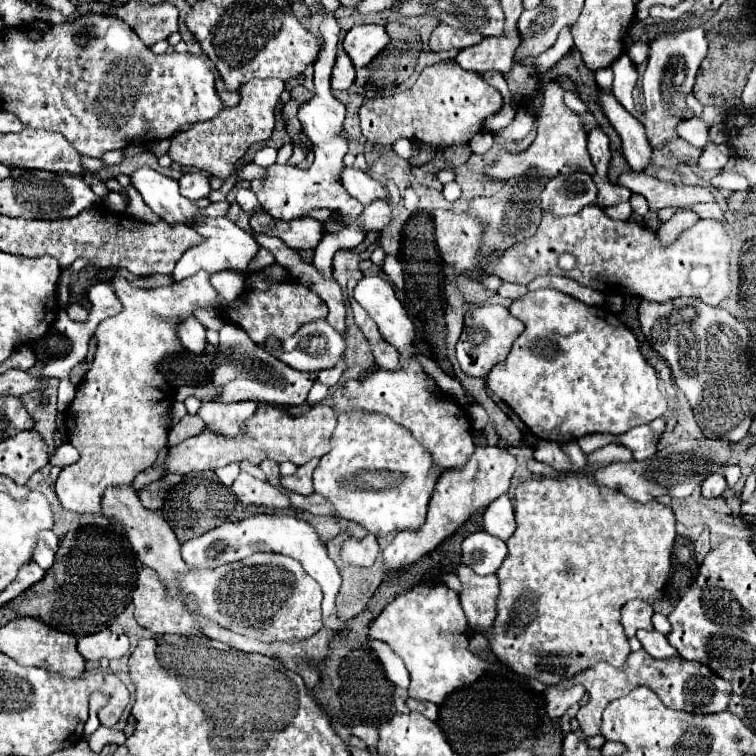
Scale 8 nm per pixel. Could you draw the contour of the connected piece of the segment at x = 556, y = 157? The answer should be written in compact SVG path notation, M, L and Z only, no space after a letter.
M551 82L547 86L547 90L543 92L545 94L545 100L541 106L543 114L539 114L539 122L537 122L539 124L537 138L523 152L511 154L511 152L503 150L495 162L485 166L487 176L499 178L499 180L509 180L513 176L523 176L523 174L553 178L553 176L559 176L565 172L577 172L577 170L593 176L595 168L593 168L591 156L587 152L587 132L581 126L581 118L563 104L563 92L565 90L561 86L557 86L555 82Z

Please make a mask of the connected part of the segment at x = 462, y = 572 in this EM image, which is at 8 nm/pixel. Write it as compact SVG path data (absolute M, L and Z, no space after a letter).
M461 564L457 576L463 584L459 594L465 616L475 632L483 632L495 620L495 600L499 594L499 582L495 574L477 576L469 566Z

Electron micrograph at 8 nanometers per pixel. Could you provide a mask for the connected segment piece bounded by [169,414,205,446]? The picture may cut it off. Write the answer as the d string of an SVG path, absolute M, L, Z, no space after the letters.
M195 414L195 416L185 416L183 420L179 420L173 428L171 428L171 432L169 432L169 444L171 446L175 446L175 444L179 444L179 442L183 442L183 440L187 440L187 438L193 438L193 436L199 436L201 434L201 430L203 430L203 420Z

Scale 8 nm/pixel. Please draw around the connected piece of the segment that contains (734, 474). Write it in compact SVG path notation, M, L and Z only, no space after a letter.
M727 464L727 466L723 468L723 474L725 474L727 484L729 484L731 488L733 488L733 486L739 482L739 478L741 478L741 470L739 470L737 464Z

